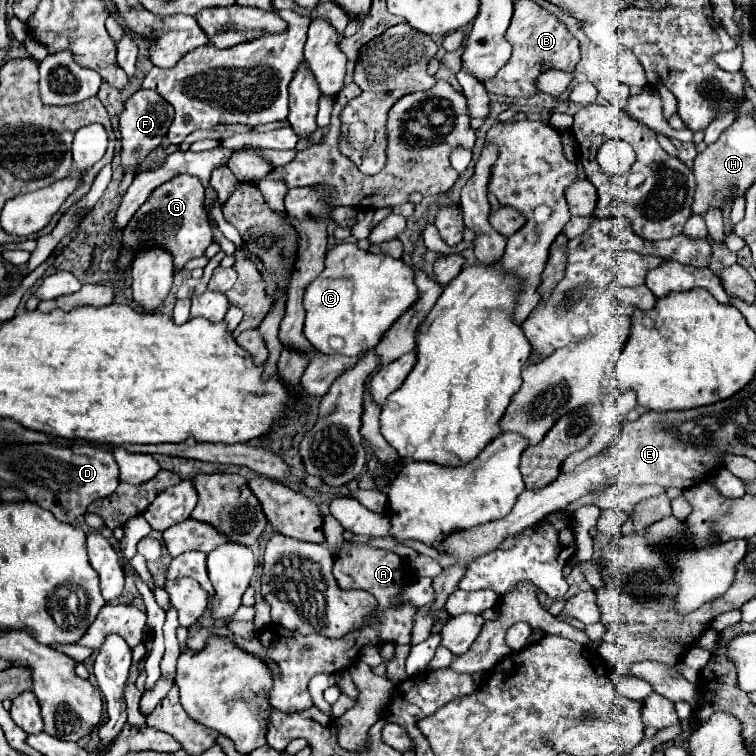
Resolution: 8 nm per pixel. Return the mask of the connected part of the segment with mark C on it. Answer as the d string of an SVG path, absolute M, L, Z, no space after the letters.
M342 243L328 251L326 271L322 271L306 289L304 335L320 353L354 357L374 349L388 327L392 327L418 297L414 269L402 259L374 255L356 245Z

